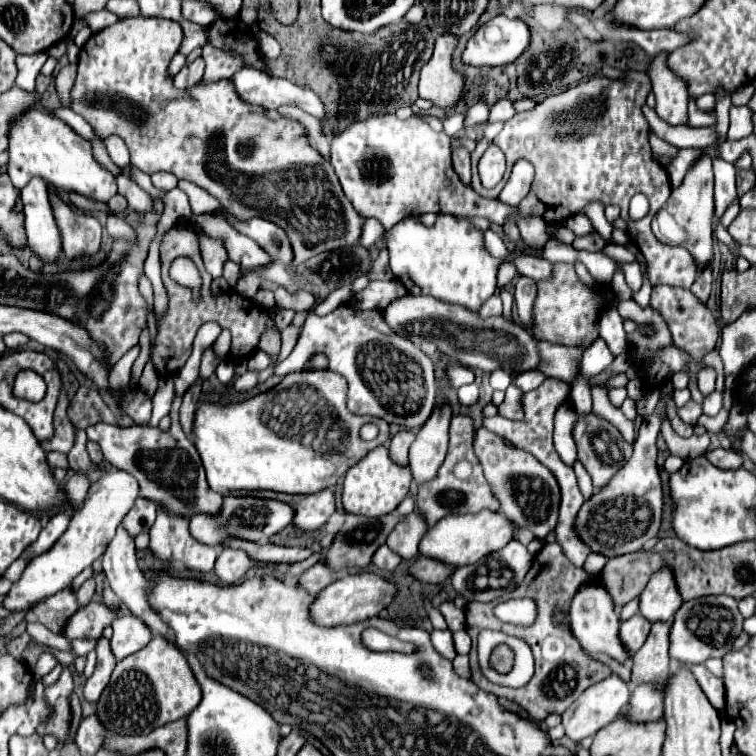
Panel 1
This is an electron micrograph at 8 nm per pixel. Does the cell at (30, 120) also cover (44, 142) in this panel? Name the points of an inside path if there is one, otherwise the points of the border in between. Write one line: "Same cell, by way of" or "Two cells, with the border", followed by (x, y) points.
Same cell, by way of (33, 137)

